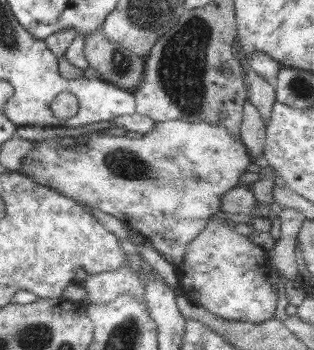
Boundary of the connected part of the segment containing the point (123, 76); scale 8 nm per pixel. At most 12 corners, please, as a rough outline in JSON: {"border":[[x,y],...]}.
{"border":[[84,35],[98,78],[134,92],[145,58],[103,36]]}

